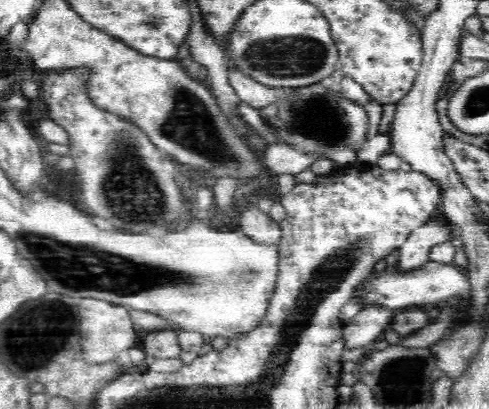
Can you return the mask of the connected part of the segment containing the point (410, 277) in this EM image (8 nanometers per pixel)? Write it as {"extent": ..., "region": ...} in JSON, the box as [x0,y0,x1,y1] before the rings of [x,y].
{"extent":[353,261,471,310],"region":[[[428,261],[420,268],[397,272],[368,275],[354,290],[353,296],[365,294],[365,305],[382,305],[388,309],[407,310],[409,308],[430,308],[433,304],[446,303],[454,296],[468,298],[471,284],[462,268],[453,263],[437,263]]]}

